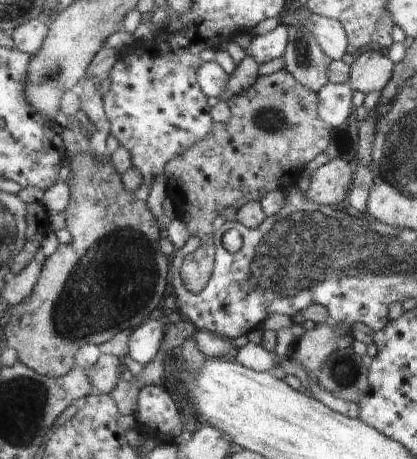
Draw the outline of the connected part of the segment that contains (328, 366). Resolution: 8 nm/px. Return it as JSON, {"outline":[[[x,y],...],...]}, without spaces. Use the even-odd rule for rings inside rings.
{"outline":[[[351,346],[333,351],[320,368],[318,383],[323,390],[333,393],[340,399],[358,404],[358,400],[368,391],[368,368],[363,365],[361,355],[355,353]]]}

